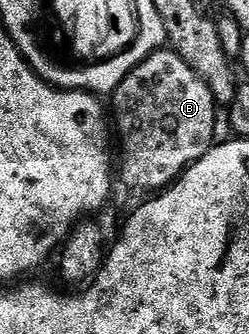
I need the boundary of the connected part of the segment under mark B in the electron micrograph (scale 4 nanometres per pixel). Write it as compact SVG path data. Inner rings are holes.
M169 47L155 50L147 56L142 63L138 64L137 67L135 67L115 89L115 92L111 95L111 100L113 100L113 107L111 106L113 119L114 122L115 119L117 121L117 127L115 126L117 139L118 142L119 139L121 141L121 165L119 167L118 164L117 173L118 176L120 173L124 185L135 191L149 191L148 193L151 193L167 188L171 182L178 180L178 177L183 173L184 169L190 166L197 159L203 158L216 142L217 137L215 137L215 131L217 129L217 111L219 111L218 102L215 100L212 92L209 91L209 87L205 81L201 79L201 77Z

